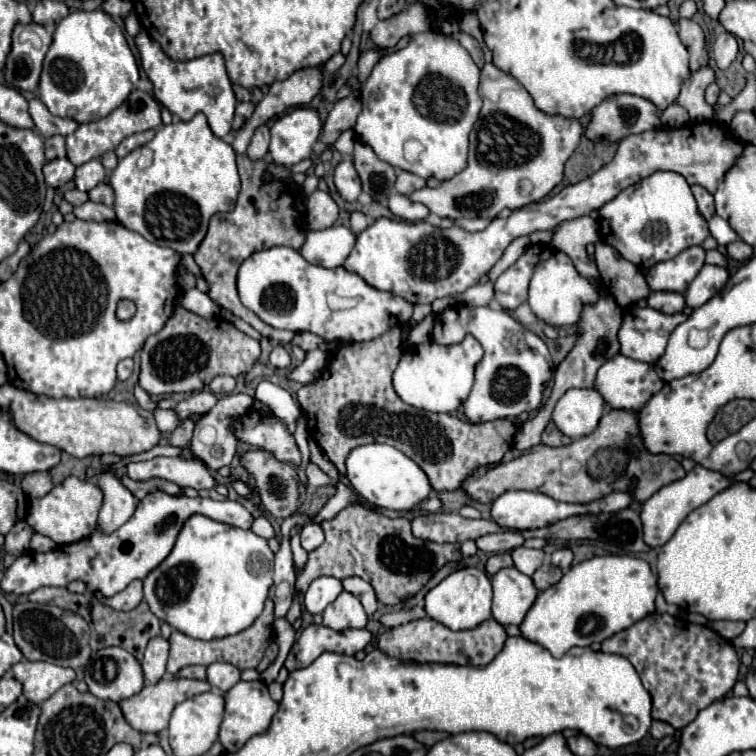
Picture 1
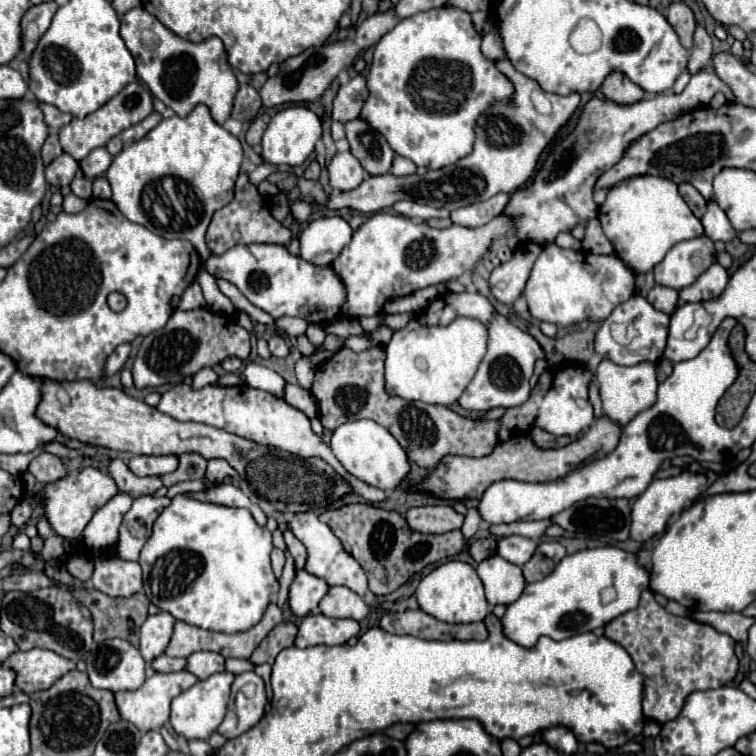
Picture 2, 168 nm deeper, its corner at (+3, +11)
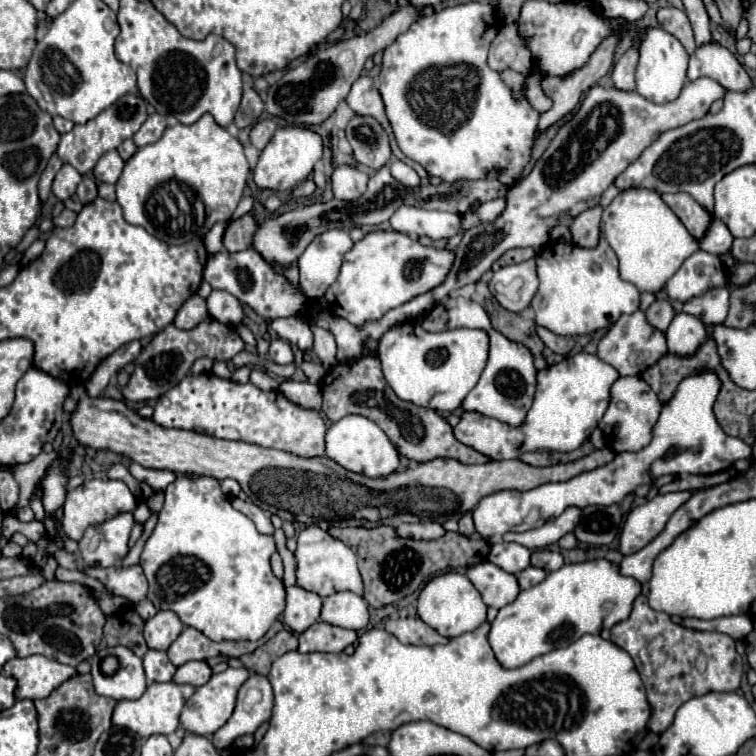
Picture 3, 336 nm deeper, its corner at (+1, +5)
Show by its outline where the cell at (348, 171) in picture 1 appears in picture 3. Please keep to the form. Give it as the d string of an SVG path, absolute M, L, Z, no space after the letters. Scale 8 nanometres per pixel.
M337 166L333 170L333 176L331 176L333 194L335 194L337 200L351 202L351 200L365 194L367 180L369 180L367 174L353 168L353 166Z

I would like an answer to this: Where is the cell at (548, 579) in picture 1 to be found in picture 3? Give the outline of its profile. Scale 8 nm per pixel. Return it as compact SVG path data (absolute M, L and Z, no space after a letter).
M529 566L529 568L525 568L523 572L517 574L517 582L519 582L521 588L531 588L531 586L539 584L545 576L547 576L545 570L539 570L539 568L535 568L535 566Z

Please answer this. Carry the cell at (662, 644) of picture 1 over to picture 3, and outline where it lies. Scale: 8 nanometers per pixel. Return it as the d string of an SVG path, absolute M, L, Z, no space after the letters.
M637 596L631 616L611 628L611 642L627 650L639 670L651 706L649 730L655 734L661 734L671 726L675 710L689 698L707 692L731 692L741 684L743 658L737 654L731 636L689 630L675 624L667 614L651 610L645 596Z

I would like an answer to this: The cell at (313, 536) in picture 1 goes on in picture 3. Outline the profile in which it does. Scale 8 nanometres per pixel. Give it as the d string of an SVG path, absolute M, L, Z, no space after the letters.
M307 526L297 534L297 550L295 550L295 560L297 560L297 586L319 594L321 598L331 596L333 592L349 590L355 594L363 594L363 580L357 570L357 558L355 552L345 546L343 542L331 538L325 530L319 526Z

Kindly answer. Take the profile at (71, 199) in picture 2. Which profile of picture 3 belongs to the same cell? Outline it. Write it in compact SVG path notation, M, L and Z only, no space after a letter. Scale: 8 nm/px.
M63 210L57 218L53 218L53 224L59 226L59 228L69 228L69 226L73 226L75 218L77 218L75 212L71 212L71 210Z

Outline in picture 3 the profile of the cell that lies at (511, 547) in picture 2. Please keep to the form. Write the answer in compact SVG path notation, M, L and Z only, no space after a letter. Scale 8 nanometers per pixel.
M497 542L491 546L487 560L509 574L519 574L529 566L529 556L531 550L527 550L525 546L519 546L515 542Z

